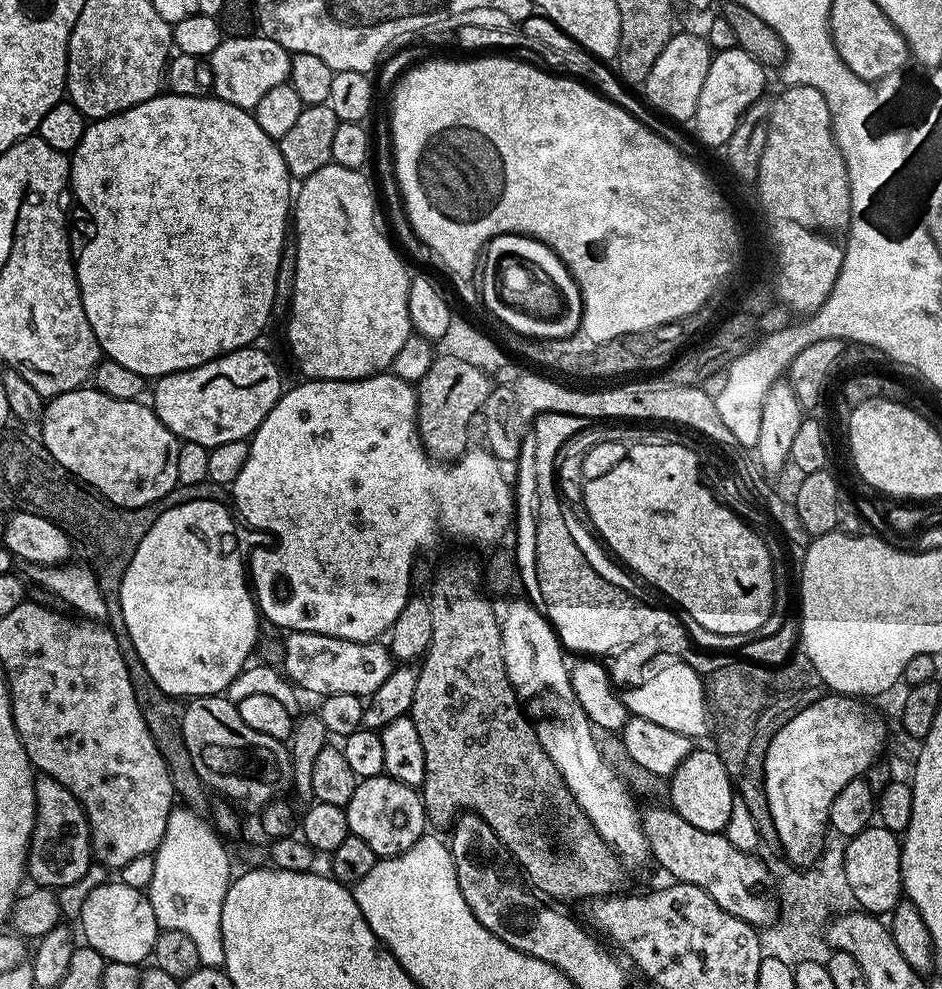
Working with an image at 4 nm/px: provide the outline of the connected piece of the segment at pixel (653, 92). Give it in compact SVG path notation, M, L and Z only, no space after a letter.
M677 31L670 42L666 42L666 50L658 54L654 67L645 78L642 85L643 99L655 111L657 108L662 115L669 116L672 120L691 121L698 110L698 94L702 94L702 86L706 83L706 74L710 70L713 55L713 49L709 48L703 35L695 36L692 32Z

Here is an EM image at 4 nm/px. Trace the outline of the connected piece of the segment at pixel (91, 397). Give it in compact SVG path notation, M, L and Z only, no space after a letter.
M93 386L75 388L66 394L51 397L44 405L44 415L39 421L39 439L44 448L66 470L73 472L89 488L100 493L105 500L119 508L144 507L162 498L177 486L178 450L181 441L158 418L158 414L147 403L139 399L112 398Z

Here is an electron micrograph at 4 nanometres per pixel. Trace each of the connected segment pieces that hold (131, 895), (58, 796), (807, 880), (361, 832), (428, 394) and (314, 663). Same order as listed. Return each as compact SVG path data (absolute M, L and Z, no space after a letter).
M119 882L100 884L88 892L80 908L80 928L84 931L83 943L98 950L105 962L130 962L143 965L152 955L158 925L147 895L134 886Z
M37 775L34 786L36 799L36 821L32 841L28 847L27 875L33 885L41 888L61 890L76 884L94 864L92 851L92 829L88 827L88 816L83 806L52 776Z
M829 830L823 838L823 852L820 858L807 869L791 869L780 856L767 861L771 875L775 879L778 878L776 888L778 904L780 900L780 918L778 922L770 922L759 931L759 948L762 958L778 958L780 962L793 966L804 961L827 963L832 949L822 933L826 921L830 917L835 918L853 912L859 907L854 897L854 890L851 889L846 877L845 850L849 839L841 832Z
M387 774L360 780L347 809L348 831L362 838L374 850L377 858L399 856L425 835L426 813L421 793L411 784L398 782Z
M443 354L433 359L430 370L415 385L416 426L420 430L420 441L429 456L440 462L455 462L469 447L466 426L474 411L483 409L486 398L494 387L492 377L478 366L462 362L453 356Z
M289 631L285 636L288 637L284 640L282 671L301 693L313 692L316 698L323 698L330 694L354 694L367 698L374 690L378 690L378 686L382 686L382 682L386 682L386 678L390 678L394 667L392 653L380 642L334 638L317 632Z

